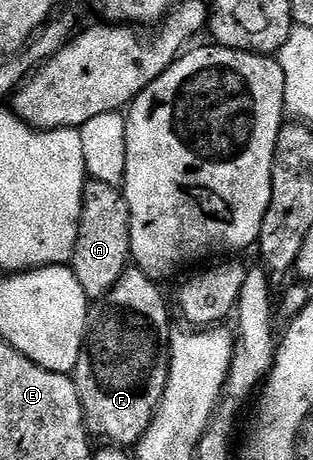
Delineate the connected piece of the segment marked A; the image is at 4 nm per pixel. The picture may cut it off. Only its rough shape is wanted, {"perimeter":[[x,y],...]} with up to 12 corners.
{"perimeter":[[83,185],[69,267],[95,302],[131,260],[122,191]]}

